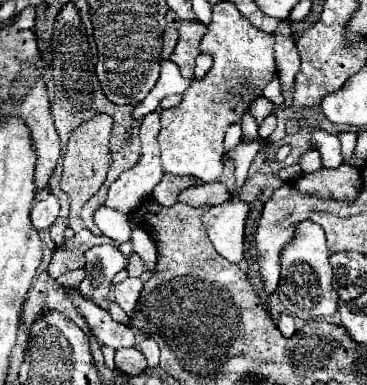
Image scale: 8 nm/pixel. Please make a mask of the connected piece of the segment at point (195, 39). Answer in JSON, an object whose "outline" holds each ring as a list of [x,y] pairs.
{"outline":[[[184,20],[178,28],[178,32],[180,32],[180,40],[178,40],[178,46],[172,52],[170,60],[174,64],[178,64],[180,74],[184,78],[190,78],[194,74],[194,60],[200,54],[200,40],[202,40],[202,34],[206,34],[206,26],[200,22]]]}

